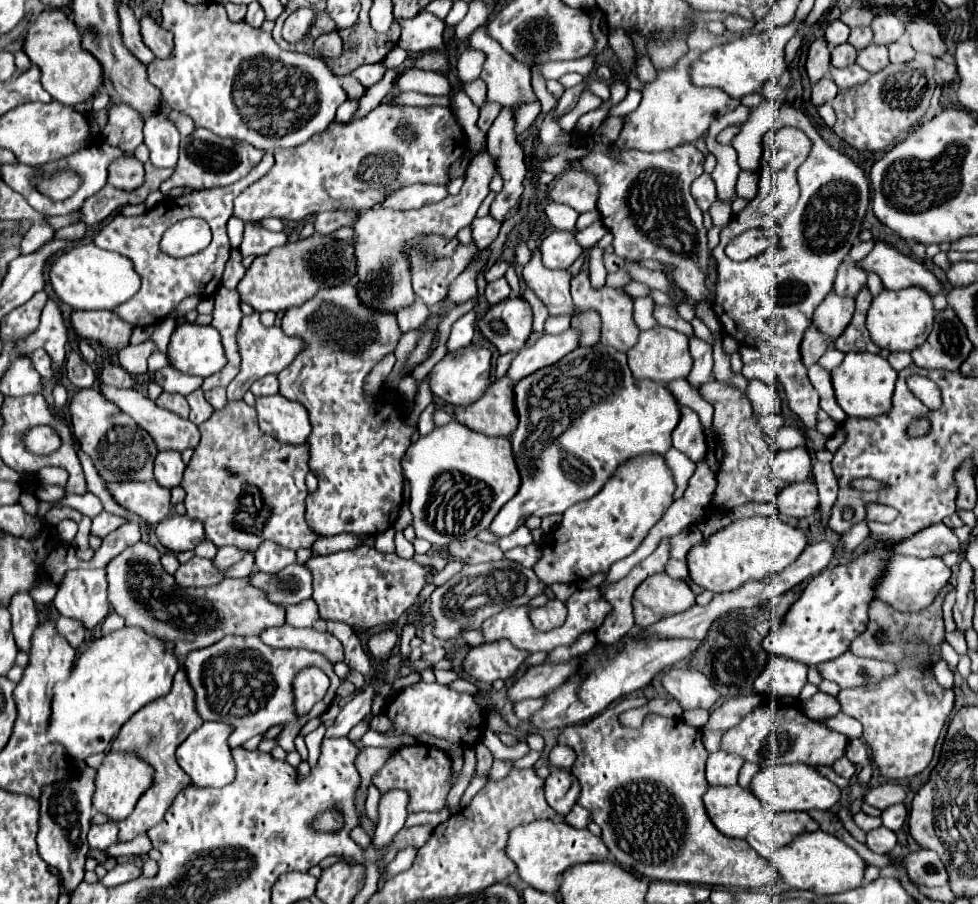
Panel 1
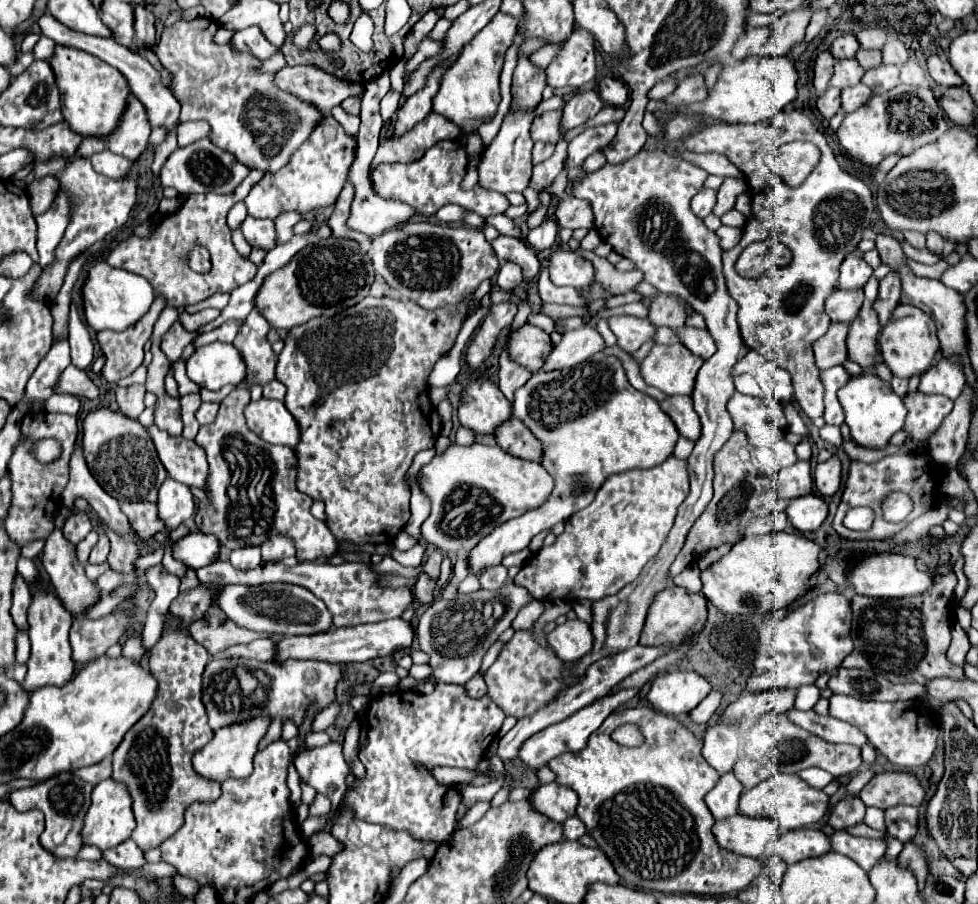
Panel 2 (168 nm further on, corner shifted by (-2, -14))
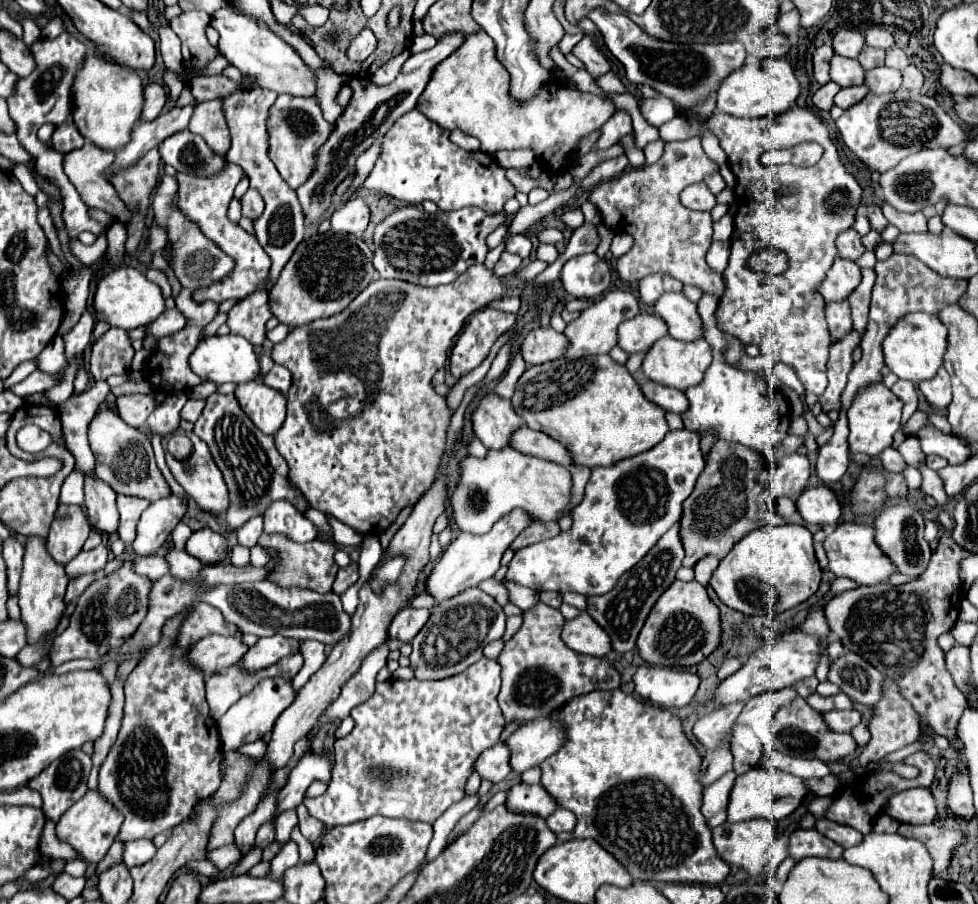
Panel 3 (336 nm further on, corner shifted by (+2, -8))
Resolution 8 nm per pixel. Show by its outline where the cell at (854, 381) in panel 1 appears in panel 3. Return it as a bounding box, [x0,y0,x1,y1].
[846,382,904,456]

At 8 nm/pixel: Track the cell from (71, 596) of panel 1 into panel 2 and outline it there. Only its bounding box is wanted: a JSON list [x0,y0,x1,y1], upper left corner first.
[42,528,100,616]

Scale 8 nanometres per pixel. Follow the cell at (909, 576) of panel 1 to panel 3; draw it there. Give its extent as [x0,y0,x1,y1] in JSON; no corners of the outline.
[824,524,896,586]

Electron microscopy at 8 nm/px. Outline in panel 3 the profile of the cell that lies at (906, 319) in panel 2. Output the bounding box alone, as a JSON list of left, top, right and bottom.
[882,312,946,384]

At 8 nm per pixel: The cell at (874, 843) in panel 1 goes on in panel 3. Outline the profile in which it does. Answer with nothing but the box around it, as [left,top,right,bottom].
[816,818,862,848]

